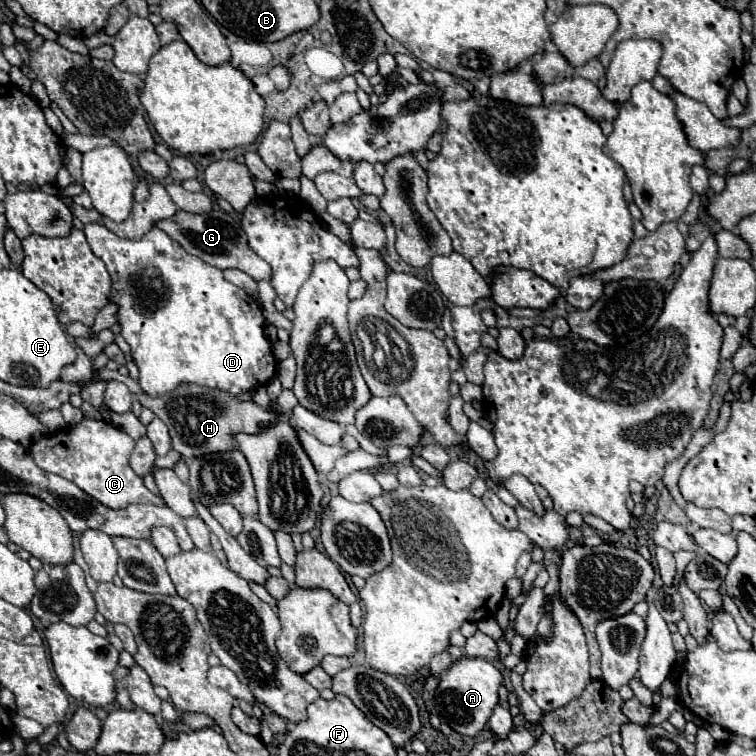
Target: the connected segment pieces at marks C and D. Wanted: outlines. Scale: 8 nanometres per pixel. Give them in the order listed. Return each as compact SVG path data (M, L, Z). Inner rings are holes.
M82 418L82 422L78 422L74 428L56 432L52 436L42 436L28 448L28 452L42 470L74 482L78 488L108 508L118 510L136 502L164 506L164 500L150 492L130 466L134 444L136 442L122 428L116 428L106 420Z
M100 224L84 226L92 252L106 264L112 276L110 300L120 306L118 322L122 336L130 344L138 366L138 386L152 398L164 396L182 382L194 382L208 388L220 388L230 394L250 392L268 384L276 375L278 362L264 334L264 316L257 300L242 288L224 280L222 272L198 256L188 254L166 232L152 228L140 240L124 240Z

